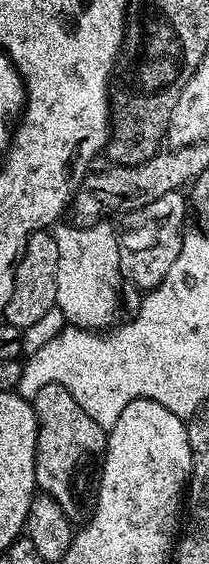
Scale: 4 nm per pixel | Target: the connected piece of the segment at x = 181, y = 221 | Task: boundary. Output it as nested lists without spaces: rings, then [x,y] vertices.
[[[181,191],[168,193],[160,199],[155,199],[155,203],[147,203],[147,207],[134,209],[124,218],[125,226],[120,226],[117,246],[121,275],[128,284],[130,281],[131,284],[138,285],[141,291],[148,291],[157,286],[165,278],[167,271],[171,271],[175,255],[179,255],[181,239],[186,232],[187,197],[183,194]]]

